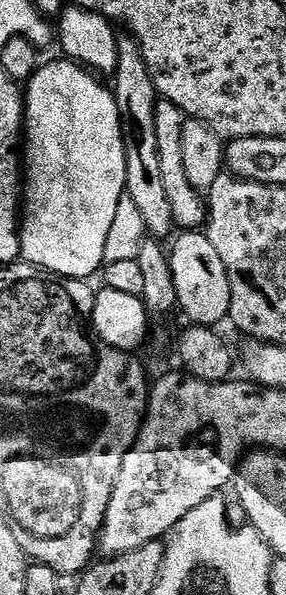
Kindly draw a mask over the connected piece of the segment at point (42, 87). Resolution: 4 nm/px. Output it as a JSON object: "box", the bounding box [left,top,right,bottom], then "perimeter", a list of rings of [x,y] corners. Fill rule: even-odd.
{"box":[19,58,127,280],"perimeter":[[[64,58],[58,63],[46,62],[38,67],[37,72],[29,79],[23,91],[25,100],[25,118],[23,120],[23,214],[19,219],[21,229],[21,259],[32,267],[40,267],[42,271],[52,271],[54,275],[65,275],[69,279],[88,280],[102,270],[107,249],[107,233],[111,233],[111,225],[115,221],[115,209],[119,209],[119,201],[125,194],[127,181],[127,153],[123,141],[123,129],[119,117],[119,105],[115,101],[112,90],[105,87],[94,72]]]}

